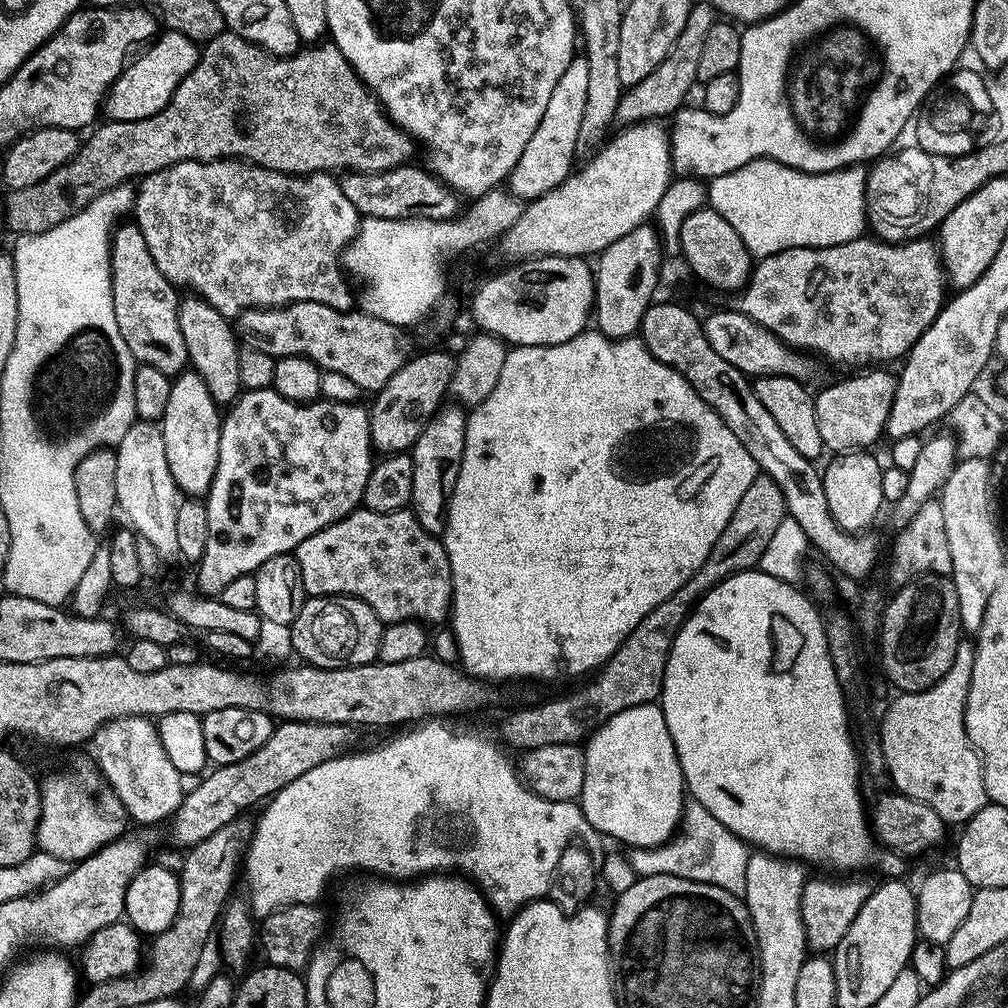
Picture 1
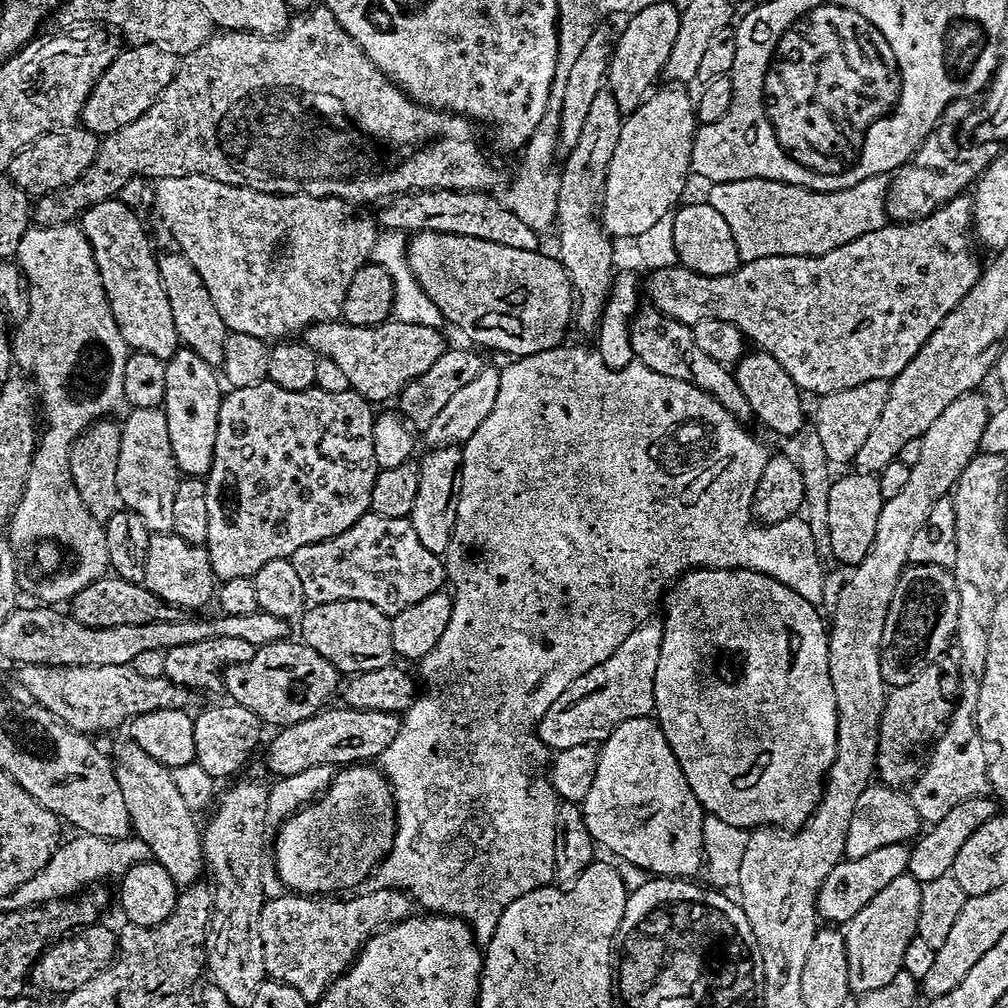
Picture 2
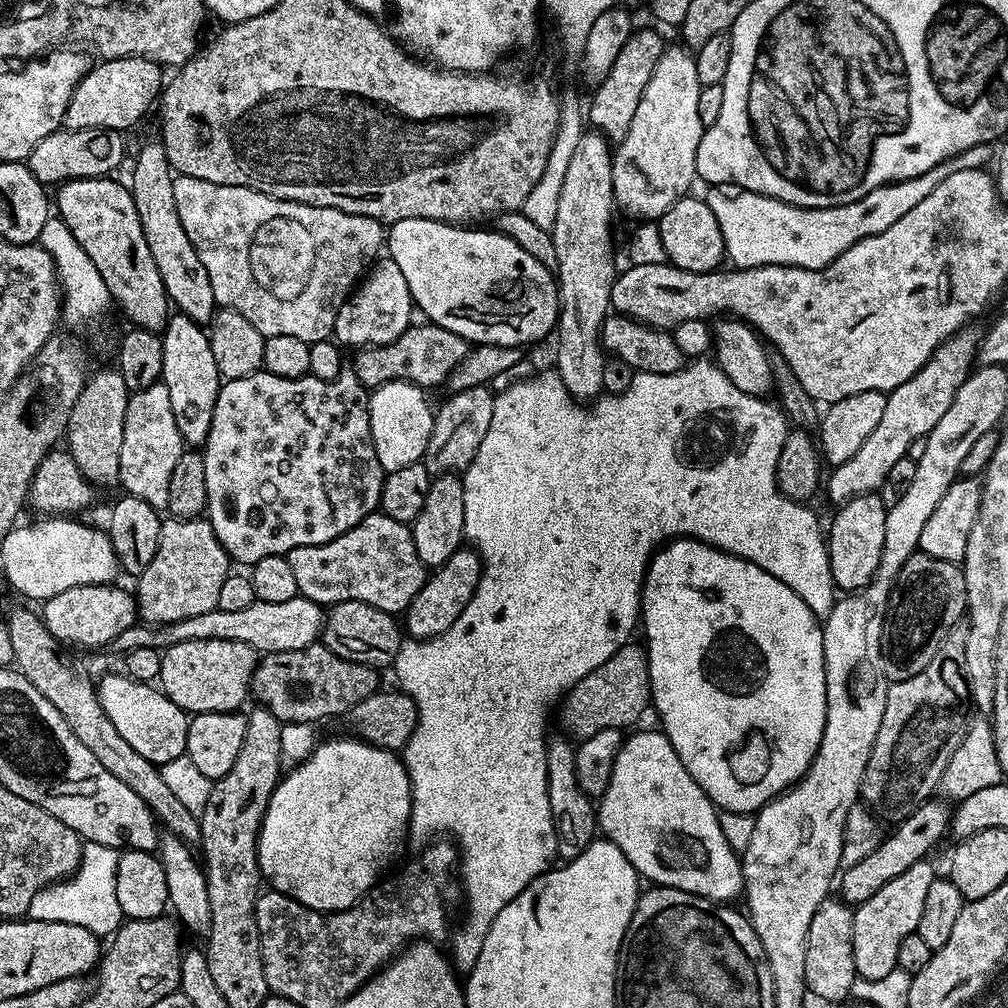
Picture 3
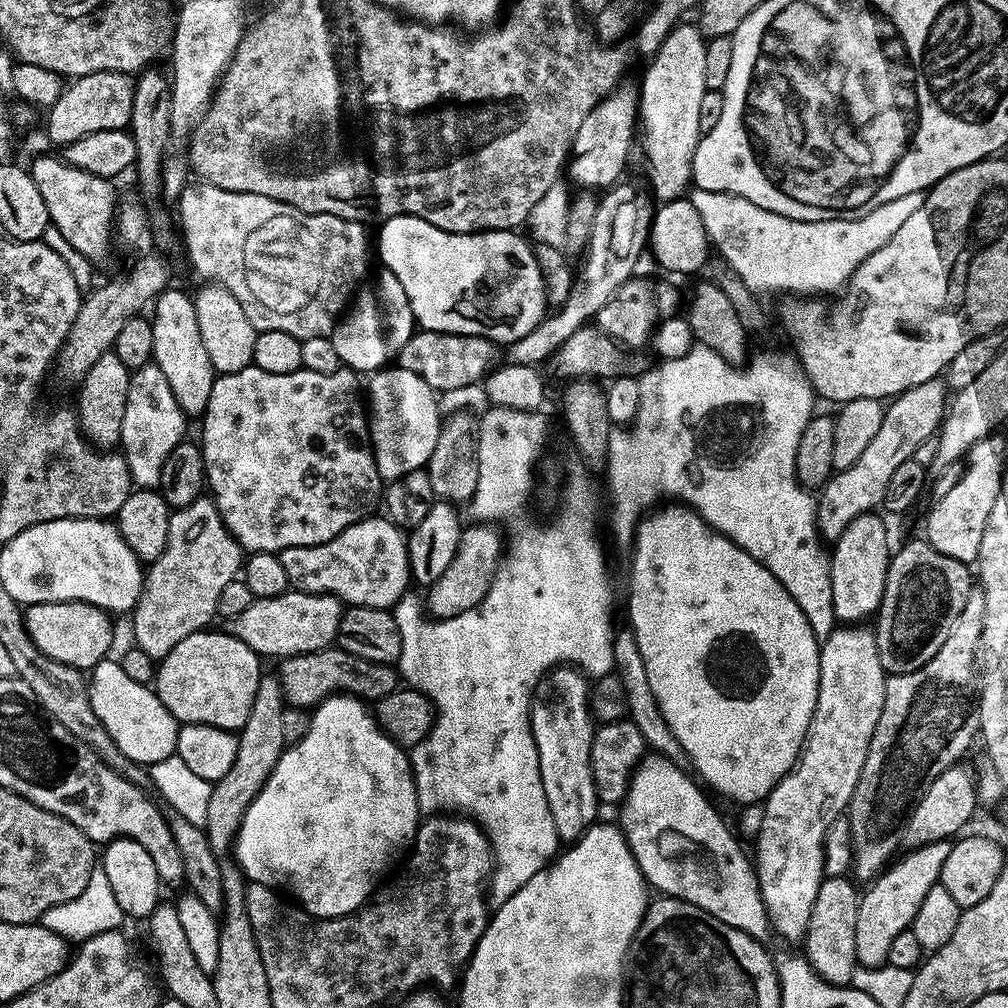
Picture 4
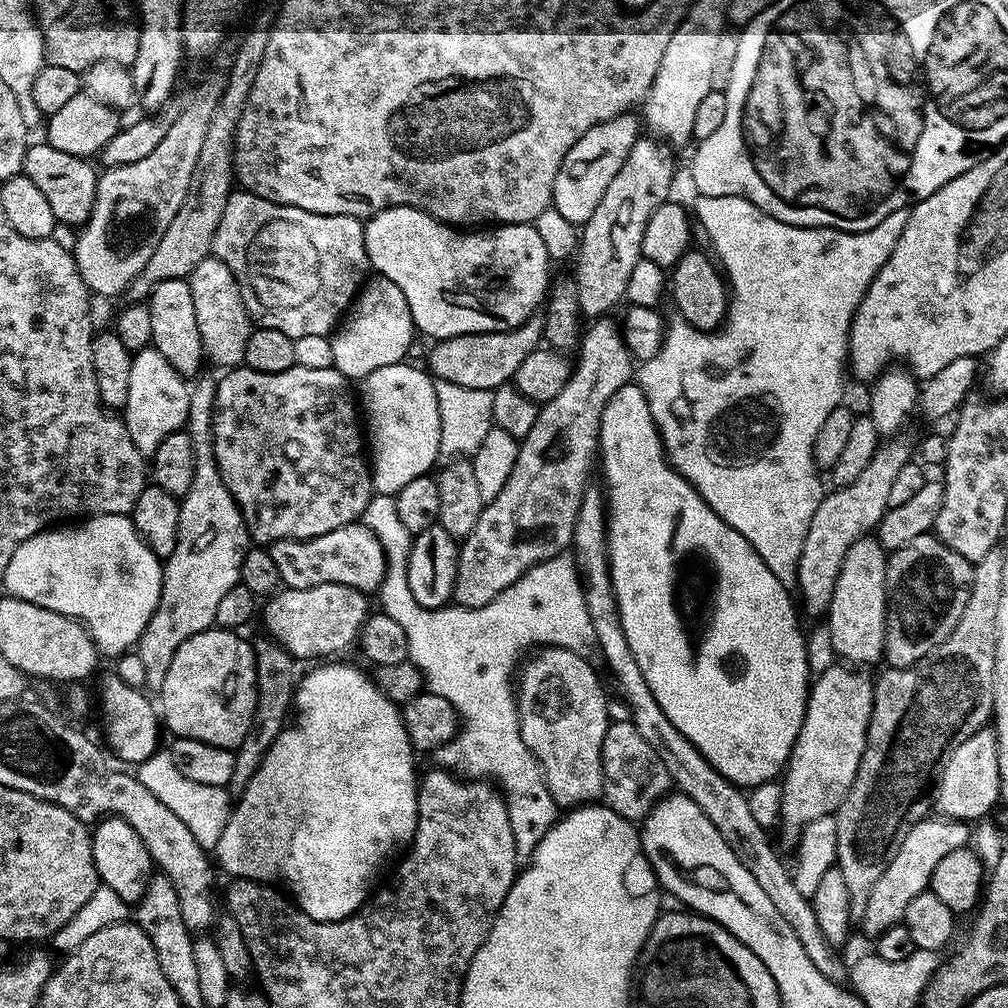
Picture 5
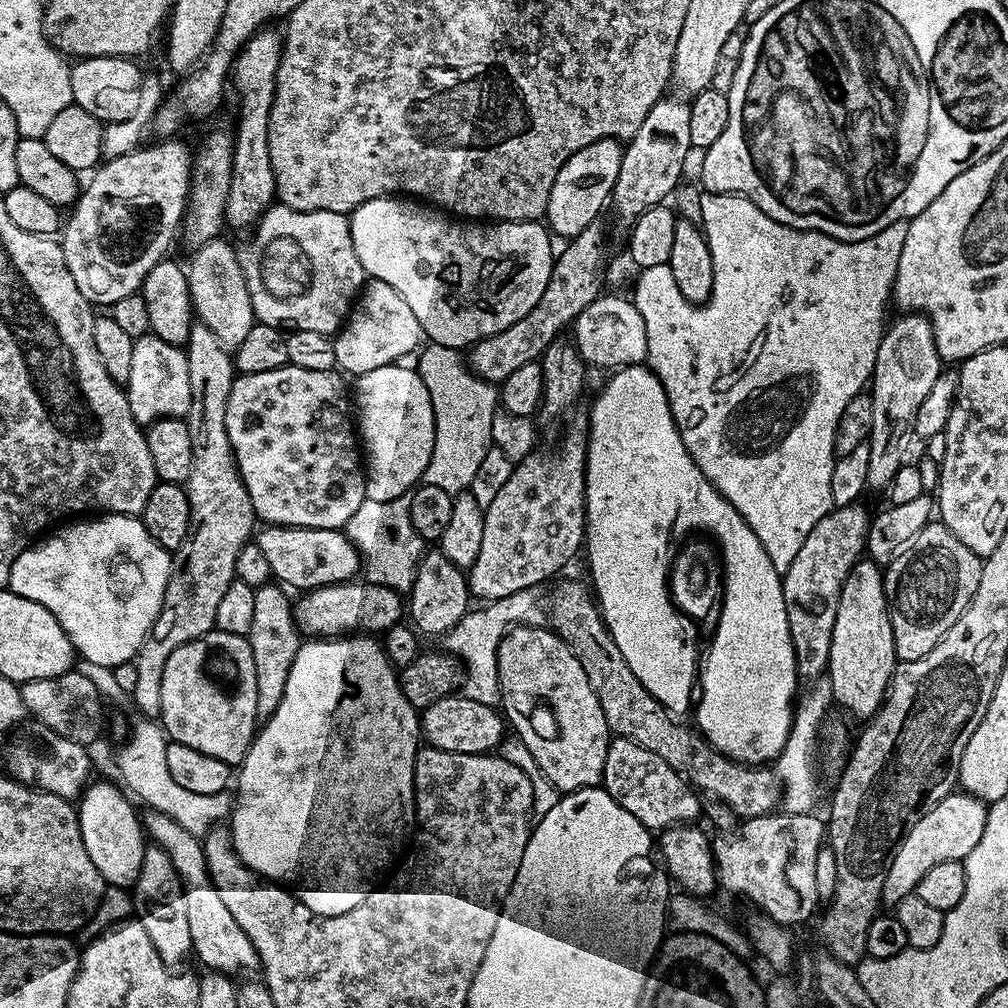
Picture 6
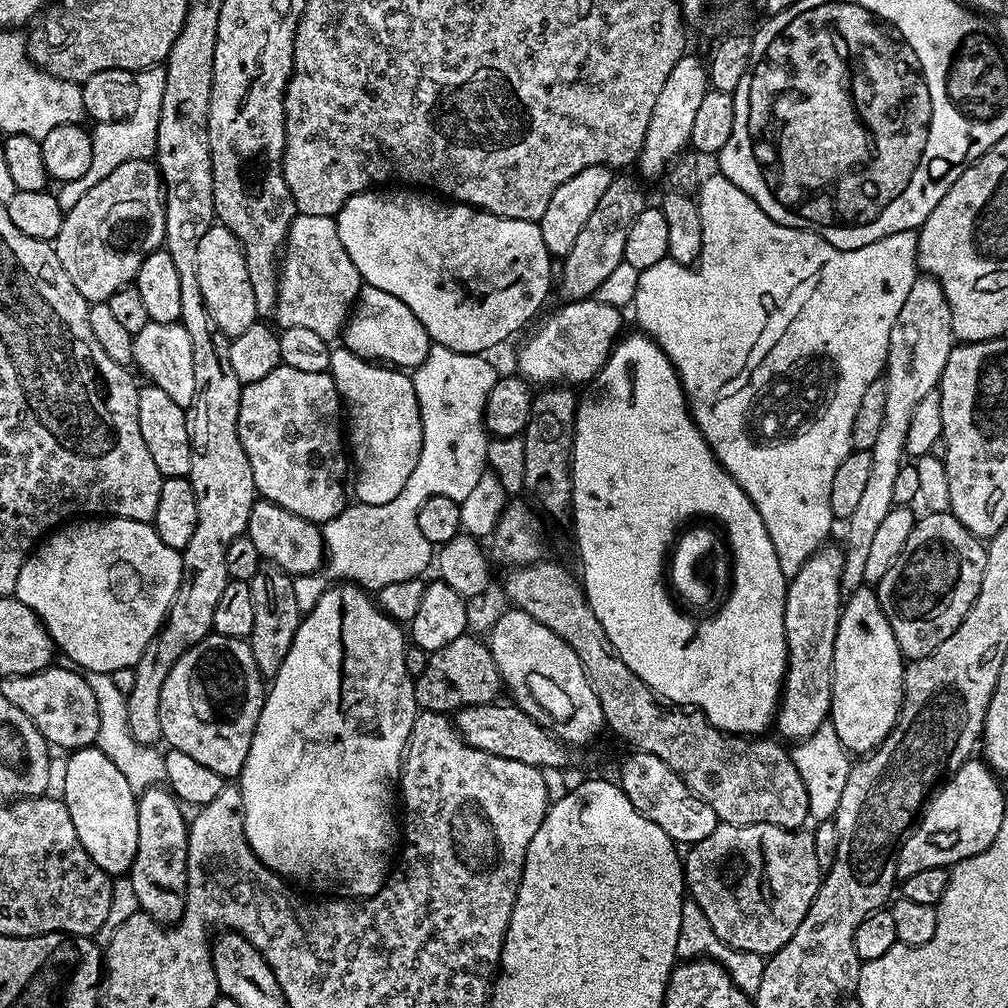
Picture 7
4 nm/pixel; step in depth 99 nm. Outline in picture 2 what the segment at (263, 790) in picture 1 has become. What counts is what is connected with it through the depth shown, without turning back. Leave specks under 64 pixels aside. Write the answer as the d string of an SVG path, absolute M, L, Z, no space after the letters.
M329 706L275 733L268 746L268 768L273 777L294 776L318 765L334 768L375 761L398 735L401 717L395 712L339 707Z

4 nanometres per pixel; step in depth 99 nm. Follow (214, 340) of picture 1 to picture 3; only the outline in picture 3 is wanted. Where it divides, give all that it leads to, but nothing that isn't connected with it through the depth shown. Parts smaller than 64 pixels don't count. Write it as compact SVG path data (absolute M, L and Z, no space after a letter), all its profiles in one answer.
M152 138L141 146L132 164L130 187L134 206L138 206L142 234L146 234L146 246L150 246L150 254L154 254L154 266L158 266L158 274L162 274L164 293L179 315L189 316L195 324L207 325L218 311L214 286L210 286L210 274L206 274L202 258L198 258L190 238L186 238L186 230L182 230L178 202L174 202L174 173L160 139Z

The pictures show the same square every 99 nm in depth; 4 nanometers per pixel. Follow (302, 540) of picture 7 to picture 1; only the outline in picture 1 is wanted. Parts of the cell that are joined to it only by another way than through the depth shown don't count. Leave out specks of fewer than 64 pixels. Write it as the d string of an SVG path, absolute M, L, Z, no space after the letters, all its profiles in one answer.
M363 506L351 512L348 516L342 517L338 522L328 524L318 534L310 534L295 550L295 558L298 562L298 570L302 574L302 586L308 596L357 596L359 600L364 600L373 610L376 617L382 622L393 624L399 620L418 620L425 625L431 626L439 620L447 621L452 607L452 575L450 574L450 562L444 549L443 539L439 535L428 532L419 522L415 512L411 510L401 510L398 512L375 512Z

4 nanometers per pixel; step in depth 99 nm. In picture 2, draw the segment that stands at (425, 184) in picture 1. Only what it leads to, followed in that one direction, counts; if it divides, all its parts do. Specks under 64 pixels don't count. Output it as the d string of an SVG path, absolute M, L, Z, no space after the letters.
M432 188L429 192L409 192L403 196L393 196L383 205L384 208L378 215L378 220L385 229L399 230L405 234L418 232L441 232L442 234L454 234L466 238L482 238L486 242L494 242L498 246L510 246L514 250L537 251L541 247L541 233L535 232L518 214L512 210L506 210L503 199L492 197L491 191L487 192L459 192L458 190L446 190L445 188Z

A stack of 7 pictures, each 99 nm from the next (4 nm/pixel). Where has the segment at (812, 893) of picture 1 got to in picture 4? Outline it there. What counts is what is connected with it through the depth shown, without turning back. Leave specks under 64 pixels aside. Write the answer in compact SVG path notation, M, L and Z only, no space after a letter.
M964 762L953 764L945 772L938 774L938 778L934 778L934 783L930 785L930 790L922 794L914 814L910 814L904 828L905 849L921 848L924 844L938 840L951 841L965 831L963 828L971 822L972 815L976 812L976 804L978 805L978 776L966 765Z

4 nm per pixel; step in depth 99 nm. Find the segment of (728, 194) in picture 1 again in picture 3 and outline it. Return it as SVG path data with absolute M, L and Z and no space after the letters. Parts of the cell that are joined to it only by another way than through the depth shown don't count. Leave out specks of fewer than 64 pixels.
M959 159L943 160L938 166L926 170L926 174L870 190L870 194L858 202L829 208L799 208L778 198L743 190L737 191L737 196L727 196L724 190L712 190L709 191L712 193L707 193L706 199L710 210L714 210L714 218L718 218L718 226L722 226L727 259L732 260L735 267L781 264L799 268L825 268L862 237L877 236L886 230L886 226L894 226L902 214L914 210L922 198L934 191L934 186L942 186L942 182L960 167L962 164Z

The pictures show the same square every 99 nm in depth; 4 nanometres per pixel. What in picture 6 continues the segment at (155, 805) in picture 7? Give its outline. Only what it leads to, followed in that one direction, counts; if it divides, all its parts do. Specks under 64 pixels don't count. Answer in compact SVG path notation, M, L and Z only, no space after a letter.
M155 846L144 849L142 870L138 870L138 878L131 889L132 911L135 919L146 926L146 934L150 934L150 942L162 958L167 968L175 969L184 960L184 956L193 955L190 938L189 915L187 914L186 885L181 880L178 870L174 870L174 862L170 862L170 854Z

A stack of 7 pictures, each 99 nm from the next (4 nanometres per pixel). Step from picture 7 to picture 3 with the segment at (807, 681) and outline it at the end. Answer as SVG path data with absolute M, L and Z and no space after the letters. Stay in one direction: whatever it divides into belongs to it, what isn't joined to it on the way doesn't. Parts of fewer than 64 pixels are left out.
M972 326L961 328L945 344L940 344L938 350L934 350L926 366L922 366L922 370L918 370L914 378L902 382L902 386L887 393L886 410L870 438L862 442L858 454L854 454L850 462L837 464L829 471L832 472L829 476L827 473L826 488L828 484L828 496L833 500L833 505L842 505L847 500L865 496L868 492L879 493L882 482L886 482L886 474L890 474L894 462L906 456L910 442L914 438L927 436L930 430L934 430L934 426L938 426L942 414L950 410L954 394L958 394L962 382L966 382L966 378L974 371L981 339L981 333L976 333Z

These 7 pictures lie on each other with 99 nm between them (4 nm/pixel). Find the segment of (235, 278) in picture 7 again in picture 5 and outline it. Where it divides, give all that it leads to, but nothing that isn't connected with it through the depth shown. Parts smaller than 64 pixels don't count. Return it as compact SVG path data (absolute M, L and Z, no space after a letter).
M209 254L205 260L198 262L198 266L194 266L186 279L194 297L194 314L198 318L198 334L202 338L207 363L217 364L220 370L241 367L254 321L248 315L234 274L230 274L230 266Z

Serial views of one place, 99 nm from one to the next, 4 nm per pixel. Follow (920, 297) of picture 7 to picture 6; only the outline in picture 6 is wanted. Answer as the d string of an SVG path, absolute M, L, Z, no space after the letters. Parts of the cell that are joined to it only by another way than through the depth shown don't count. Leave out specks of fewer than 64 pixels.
M900 314L897 320L887 325L884 337L878 346L878 358L874 362L874 370L870 381L870 395L874 406L874 426L870 426L867 446L870 450L870 470L866 473L868 488L887 489L888 483L898 474L898 470L906 463L904 456L908 447L914 441L914 418L918 418L918 406L926 399L930 386L940 377L942 361L936 349L936 335L932 329L932 322L923 314Z

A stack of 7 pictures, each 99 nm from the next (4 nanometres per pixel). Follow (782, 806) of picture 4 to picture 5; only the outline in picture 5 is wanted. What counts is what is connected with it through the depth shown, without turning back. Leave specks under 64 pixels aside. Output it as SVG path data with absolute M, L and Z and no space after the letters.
M837 662L811 685L804 721L788 758L780 790L780 820L793 834L818 818L833 815L846 798L854 774L858 774L872 717L874 691L873 681L860 672L863 671Z

